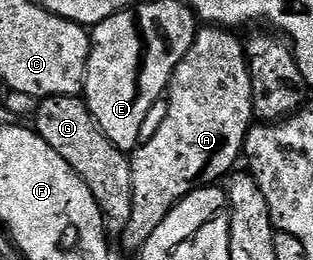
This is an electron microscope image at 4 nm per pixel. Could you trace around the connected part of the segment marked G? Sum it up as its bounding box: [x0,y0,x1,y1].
[33,96,133,239]

